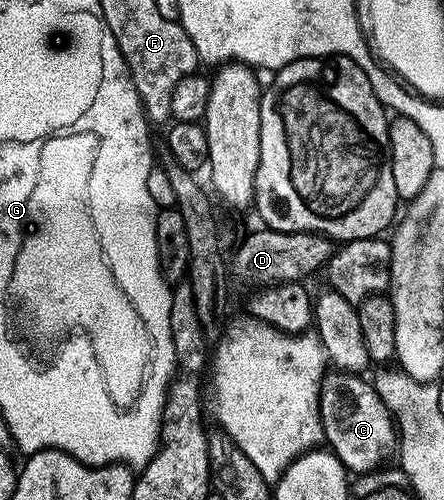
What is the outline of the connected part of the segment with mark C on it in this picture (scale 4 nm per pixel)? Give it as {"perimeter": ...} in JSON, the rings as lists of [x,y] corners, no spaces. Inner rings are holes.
{"perimeter":[[[328,371],[325,372],[324,377],[320,380],[320,422],[324,428],[324,441],[326,442],[327,448],[331,452],[335,453],[336,458],[344,464],[345,469],[351,471],[353,474],[359,475],[363,473],[371,473],[375,470],[377,466],[381,464],[380,460],[387,455],[388,452],[393,452],[394,446],[398,441],[397,427],[394,424],[393,416],[388,412],[388,409],[383,405],[382,399],[376,394],[375,387],[372,383],[367,380],[364,382],[365,378],[363,376],[357,375],[355,373],[346,373],[343,371]]]}

